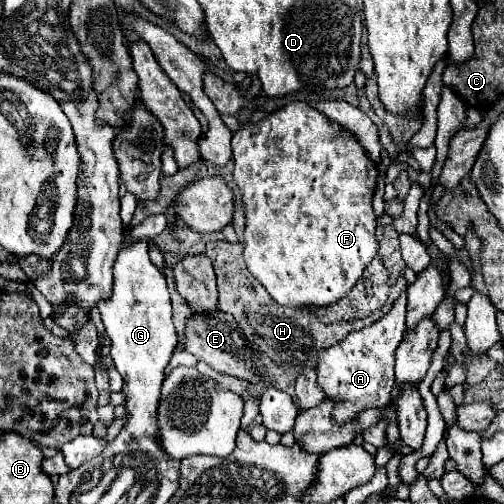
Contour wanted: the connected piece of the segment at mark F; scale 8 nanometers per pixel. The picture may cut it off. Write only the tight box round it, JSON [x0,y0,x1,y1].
[231,102,379,308]

